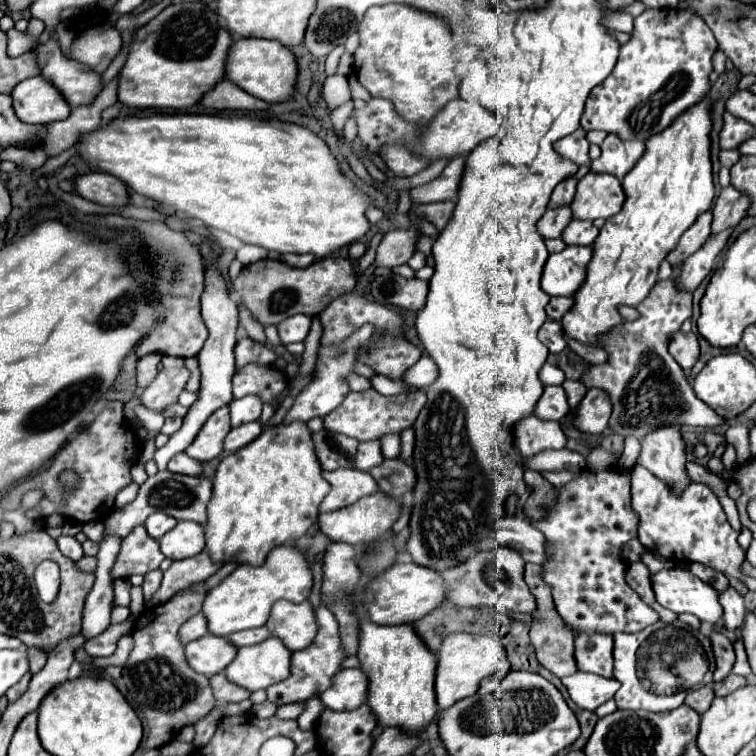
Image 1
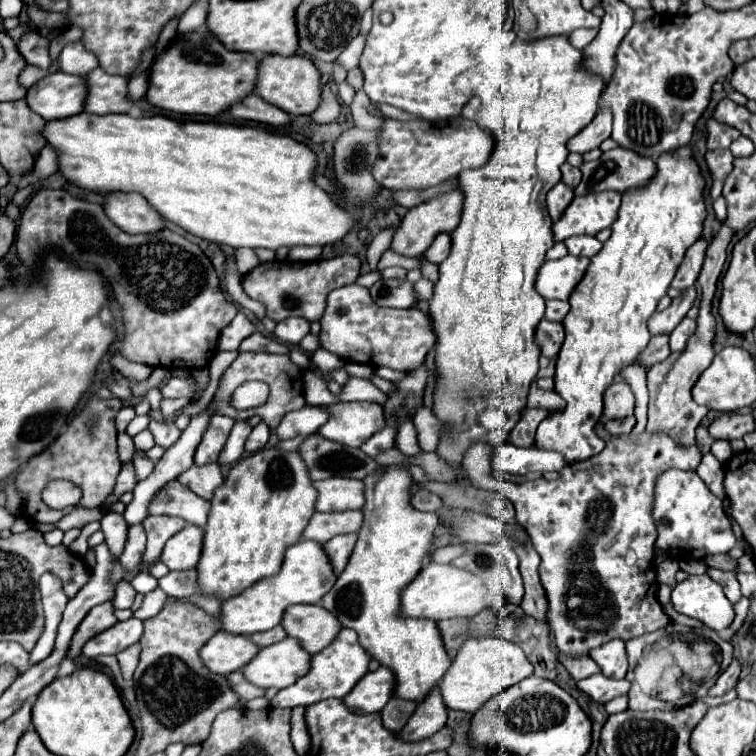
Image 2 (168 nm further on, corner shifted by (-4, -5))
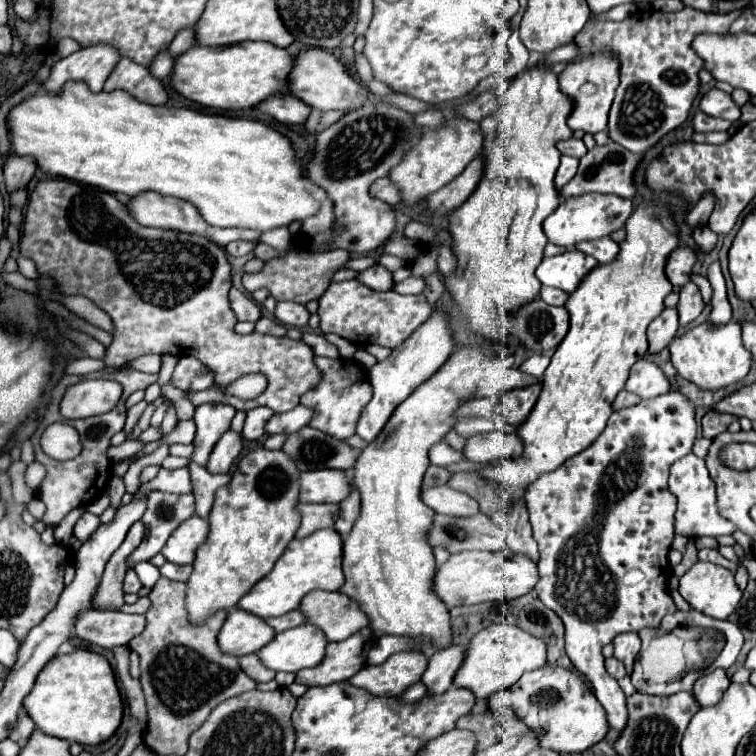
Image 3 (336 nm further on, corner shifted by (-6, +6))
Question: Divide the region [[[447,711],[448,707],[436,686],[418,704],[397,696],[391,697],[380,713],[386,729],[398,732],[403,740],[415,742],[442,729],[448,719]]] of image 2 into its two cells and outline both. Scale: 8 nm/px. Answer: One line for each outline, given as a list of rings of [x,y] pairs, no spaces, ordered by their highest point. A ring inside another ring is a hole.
[[[436,686],[418,703],[405,727],[398,732],[400,738],[415,742],[431,737],[446,725],[447,711],[448,707],[443,701],[443,696],[440,695],[440,689]]]
[[[397,696],[391,697],[387,705],[380,711],[383,726],[389,731],[400,732],[413,715],[417,703]]]

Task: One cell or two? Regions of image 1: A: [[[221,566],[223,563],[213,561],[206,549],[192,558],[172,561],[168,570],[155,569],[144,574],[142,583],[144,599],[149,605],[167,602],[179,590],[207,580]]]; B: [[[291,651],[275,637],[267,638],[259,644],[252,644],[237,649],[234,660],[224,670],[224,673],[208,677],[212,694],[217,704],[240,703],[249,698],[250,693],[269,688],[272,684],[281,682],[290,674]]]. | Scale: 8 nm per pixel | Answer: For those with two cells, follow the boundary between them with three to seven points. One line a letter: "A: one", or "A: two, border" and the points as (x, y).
A: two, border (164, 571), (160, 584), (147, 600)
B: two, border (224, 673), (223, 675), (228, 681), (250, 692)

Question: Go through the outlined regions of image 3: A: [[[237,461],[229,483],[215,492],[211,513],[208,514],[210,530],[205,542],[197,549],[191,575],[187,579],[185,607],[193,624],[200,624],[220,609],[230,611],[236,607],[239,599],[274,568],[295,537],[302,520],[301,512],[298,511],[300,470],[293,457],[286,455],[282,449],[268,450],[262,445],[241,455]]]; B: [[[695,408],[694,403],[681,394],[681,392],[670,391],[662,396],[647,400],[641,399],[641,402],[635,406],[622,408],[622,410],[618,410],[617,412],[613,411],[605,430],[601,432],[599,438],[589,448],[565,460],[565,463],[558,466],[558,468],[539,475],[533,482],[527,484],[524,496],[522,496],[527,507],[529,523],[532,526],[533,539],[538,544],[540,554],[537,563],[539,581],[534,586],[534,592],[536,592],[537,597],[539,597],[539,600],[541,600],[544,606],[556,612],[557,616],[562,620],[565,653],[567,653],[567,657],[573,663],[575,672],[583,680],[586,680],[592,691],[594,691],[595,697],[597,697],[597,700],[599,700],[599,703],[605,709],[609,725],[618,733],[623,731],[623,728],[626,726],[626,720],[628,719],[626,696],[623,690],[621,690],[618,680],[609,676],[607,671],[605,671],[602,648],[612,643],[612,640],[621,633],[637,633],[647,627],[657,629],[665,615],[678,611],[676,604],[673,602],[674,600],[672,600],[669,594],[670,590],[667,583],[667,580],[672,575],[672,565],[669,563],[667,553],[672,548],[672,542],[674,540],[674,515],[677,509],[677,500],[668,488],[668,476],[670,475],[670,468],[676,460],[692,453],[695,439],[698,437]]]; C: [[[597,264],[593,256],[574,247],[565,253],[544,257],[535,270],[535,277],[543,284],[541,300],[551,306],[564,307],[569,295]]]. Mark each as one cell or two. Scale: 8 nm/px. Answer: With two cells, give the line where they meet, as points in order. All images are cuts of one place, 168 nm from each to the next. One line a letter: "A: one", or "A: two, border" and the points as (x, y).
A: one
B: one
C: two, border (543, 286), (559, 287), (570, 294)

